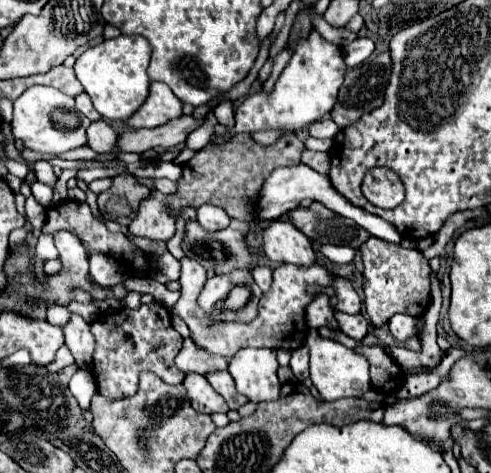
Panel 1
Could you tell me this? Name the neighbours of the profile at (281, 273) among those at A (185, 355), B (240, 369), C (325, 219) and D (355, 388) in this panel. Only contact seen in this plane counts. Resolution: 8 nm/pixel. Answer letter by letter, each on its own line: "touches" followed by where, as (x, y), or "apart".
A: touches (206, 349)
B: touches (251, 347)
C: apart
D: touches (305, 336)

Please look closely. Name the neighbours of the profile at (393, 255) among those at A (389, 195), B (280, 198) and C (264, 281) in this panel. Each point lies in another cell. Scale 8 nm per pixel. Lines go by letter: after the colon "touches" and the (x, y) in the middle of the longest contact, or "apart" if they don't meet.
A: apart
B: touches (385, 240)
C: apart

